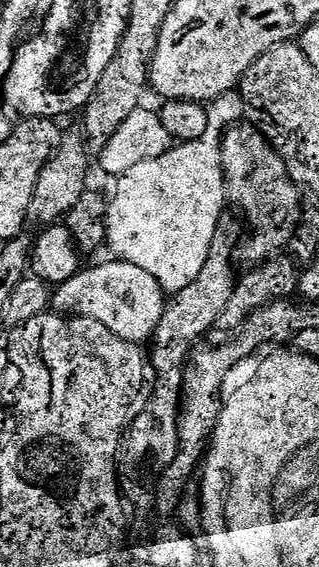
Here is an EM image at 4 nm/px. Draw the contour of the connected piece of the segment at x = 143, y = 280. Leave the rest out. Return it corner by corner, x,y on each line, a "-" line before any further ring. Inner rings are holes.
119,258
97,268
85,267
74,278
55,285
51,307
65,316
94,318
118,338
131,344
143,345
151,341
166,307
166,293
162,285
146,270

